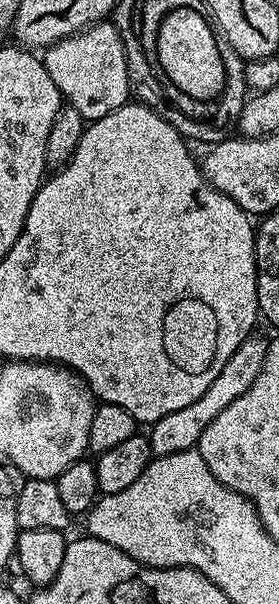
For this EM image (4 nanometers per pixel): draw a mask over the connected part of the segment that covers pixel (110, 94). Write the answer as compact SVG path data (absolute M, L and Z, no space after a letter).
M113 23L91 24L75 36L51 44L45 49L44 63L63 101L69 107L80 110L82 119L87 122L112 114L112 110L124 107L131 99L126 47Z

